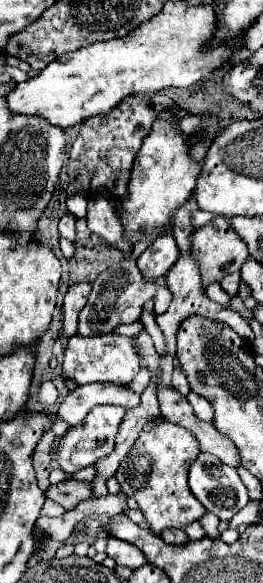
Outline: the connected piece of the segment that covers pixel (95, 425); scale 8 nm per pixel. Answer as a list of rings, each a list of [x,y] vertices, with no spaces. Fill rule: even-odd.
[[[96,406],[94,410],[90,410],[90,414],[84,418],[82,424],[72,426],[60,439],[61,446],[55,453],[55,459],[60,468],[65,473],[72,475],[80,468],[92,466],[98,458],[110,454],[114,448],[114,438],[116,438],[118,426],[120,426],[122,418],[126,416],[126,412],[128,412],[128,408],[124,408],[124,406]]]

